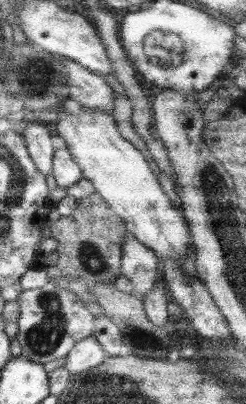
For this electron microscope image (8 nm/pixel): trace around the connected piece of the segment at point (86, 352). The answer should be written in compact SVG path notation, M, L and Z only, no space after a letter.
M91 334L73 345L73 348L71 348L65 358L66 362L64 365L69 373L76 375L89 370L89 368L95 368L106 357L107 354L103 350L103 347L101 347L99 341Z

